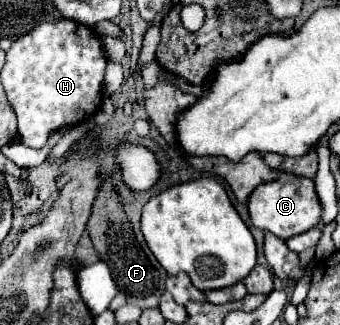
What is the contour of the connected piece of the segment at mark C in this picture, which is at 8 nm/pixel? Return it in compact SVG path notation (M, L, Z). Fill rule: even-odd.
M280 174L272 182L260 184L248 198L248 212L250 220L256 228L262 228L266 232L272 232L278 238L290 238L300 232L306 232L314 226L318 226L322 216L322 206L314 190L314 182L310 178L294 176L294 174Z

